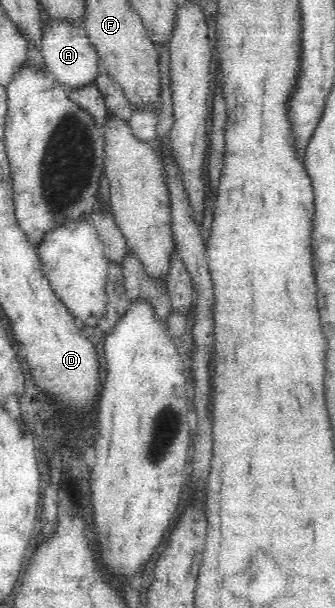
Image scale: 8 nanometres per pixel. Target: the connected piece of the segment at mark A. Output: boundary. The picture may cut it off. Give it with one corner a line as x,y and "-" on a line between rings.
48,16
42,22
42,47
41,53
45,61
45,67
52,72
52,75
60,80
64,88
76,91
84,85
94,83
99,73
100,57
94,46
90,43
87,34
80,33
80,24
72,21
64,21

